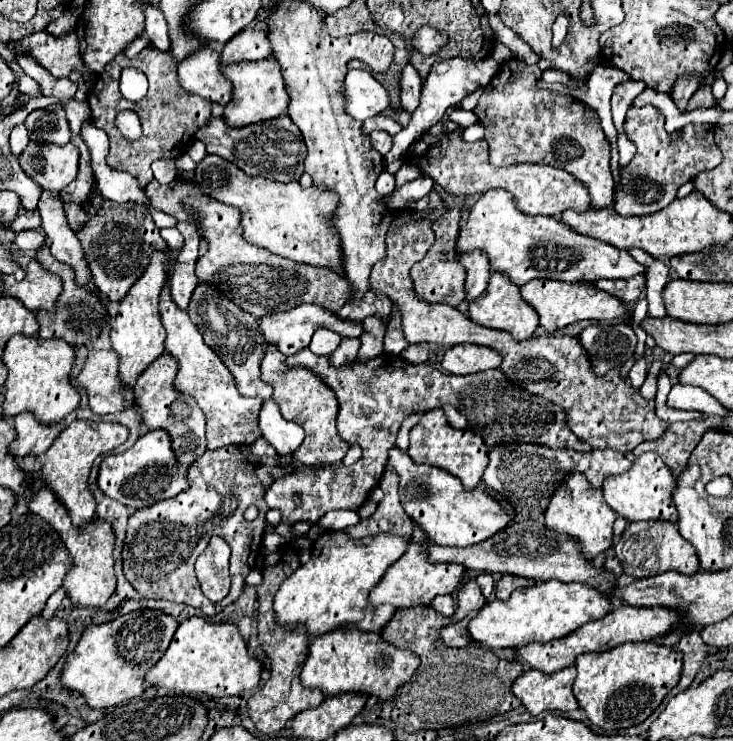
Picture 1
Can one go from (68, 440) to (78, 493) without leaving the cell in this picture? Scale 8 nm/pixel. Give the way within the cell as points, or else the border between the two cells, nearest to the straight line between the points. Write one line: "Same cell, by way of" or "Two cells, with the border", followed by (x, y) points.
Same cell, by way of (74, 468)

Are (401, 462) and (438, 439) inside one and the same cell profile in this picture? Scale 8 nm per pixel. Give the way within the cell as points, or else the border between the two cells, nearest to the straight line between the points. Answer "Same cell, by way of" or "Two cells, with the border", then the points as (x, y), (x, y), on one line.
Two cells, with the border (407, 451), (414, 462), (441, 468), (457, 476), (462, 481), (465, 489), (473, 490), (481, 485)

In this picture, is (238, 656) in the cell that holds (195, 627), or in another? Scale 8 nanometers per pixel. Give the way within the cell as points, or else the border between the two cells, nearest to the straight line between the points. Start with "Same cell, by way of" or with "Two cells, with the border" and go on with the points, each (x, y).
Same cell, by way of (217, 646)

